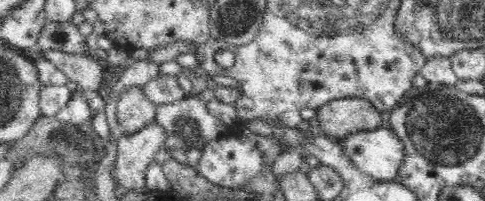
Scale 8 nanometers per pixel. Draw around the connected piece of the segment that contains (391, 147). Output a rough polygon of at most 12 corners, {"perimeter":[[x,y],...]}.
{"perimeter":[[392,128],[340,143],[358,169],[394,180],[406,158]]}

